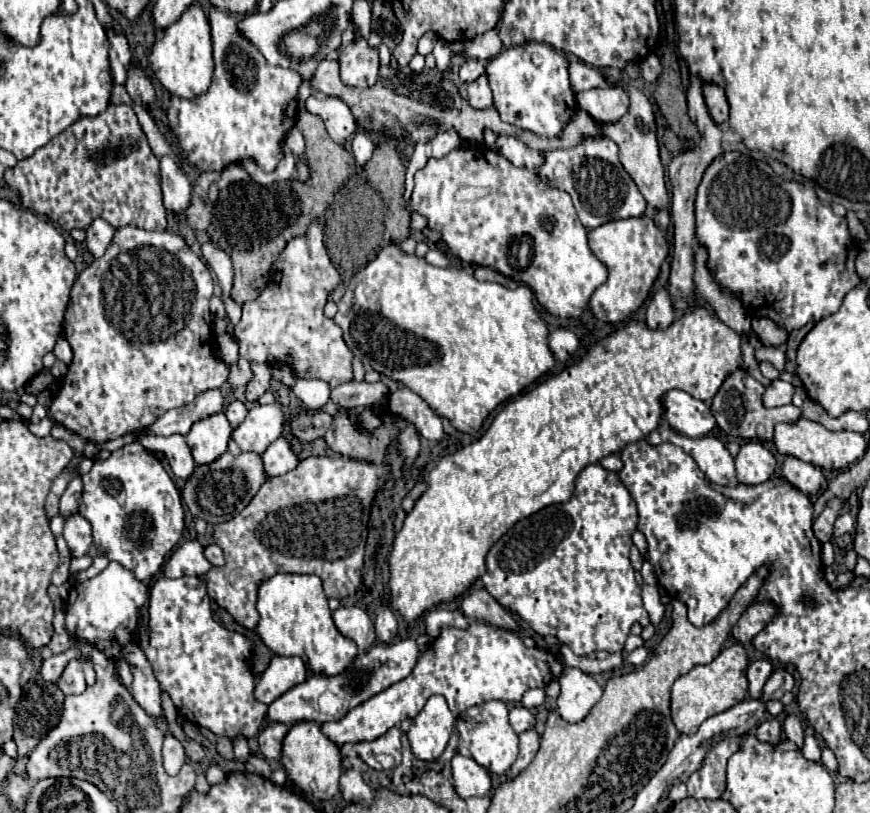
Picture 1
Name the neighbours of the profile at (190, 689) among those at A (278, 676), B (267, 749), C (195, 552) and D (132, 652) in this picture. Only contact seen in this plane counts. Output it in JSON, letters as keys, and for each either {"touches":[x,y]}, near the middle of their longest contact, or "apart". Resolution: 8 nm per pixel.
{"A":{"touches":[255,697]},"B":{"touches":[259,731]},"C":{"touches":[181,576]},"D":{"touches":[152,670]}}

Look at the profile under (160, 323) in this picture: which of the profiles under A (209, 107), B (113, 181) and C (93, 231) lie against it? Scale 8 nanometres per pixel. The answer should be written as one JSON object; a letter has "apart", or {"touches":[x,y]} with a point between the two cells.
{"A":"apart","B":{"touches":[143,228]},"C":{"touches":[108,246]}}

